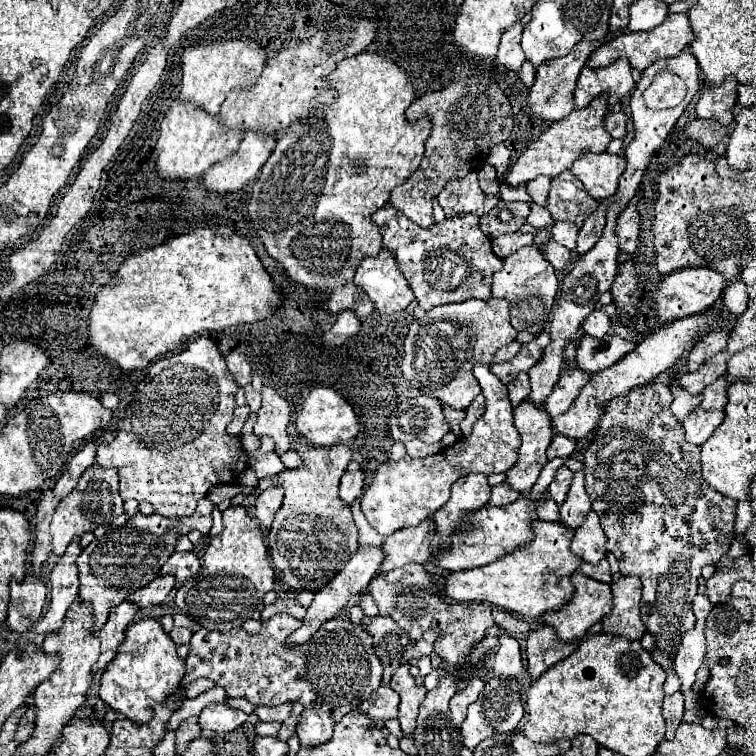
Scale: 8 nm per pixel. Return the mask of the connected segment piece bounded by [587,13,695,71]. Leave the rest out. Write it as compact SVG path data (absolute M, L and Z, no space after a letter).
M669 13L667 19L665 19L659 27L655 27L655 29L651 29L651 31L631 31L631 33L623 33L623 35L619 35L617 39L609 41L607 45L601 45L601 47L593 53L593 57L589 59L587 65L593 67L593 69L595 69L595 67L607 67L607 65L613 63L615 59L627 57L633 69L643 71L643 69L647 69L651 63L655 63L657 59L677 57L693 39L695 39L695 33L693 33L693 29L691 29L689 17L687 17L685 13Z

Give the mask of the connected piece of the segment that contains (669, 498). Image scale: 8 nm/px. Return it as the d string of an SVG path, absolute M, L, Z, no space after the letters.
M647 383L643 387L635 387L629 393L617 397L615 401L611 399L609 405L605 407L605 413L597 425L595 437L591 441L591 445L585 451L585 483L587 483L587 495L591 499L591 509L599 513L601 517L601 527L605 531L605 535L609 537L607 541L607 551L611 551L617 559L619 559L619 567L623 575L637 575L643 583L643 597L641 597L641 617L647 623L647 631L653 633L657 637L657 647L663 649L667 655L675 655L679 641L683 637L683 633L687 633L693 625L695 625L695 615L691 611L691 603L693 597L697 595L697 579L701 575L701 569L705 565L715 565L729 549L735 533L733 533L733 523L735 523L735 505L737 501L723 497L721 493L713 491L705 479L701 477L701 465L699 465L699 447L693 443L685 441L685 433L683 433L683 425L675 419L675 415L671 413L671 405L673 403L673 395L669 391L669 385L665 383Z

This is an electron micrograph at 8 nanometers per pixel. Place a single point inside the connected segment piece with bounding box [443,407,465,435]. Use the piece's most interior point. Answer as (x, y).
(454, 417)

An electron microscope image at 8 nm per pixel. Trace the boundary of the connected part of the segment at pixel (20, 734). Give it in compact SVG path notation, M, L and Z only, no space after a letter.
M29 705L25 717L21 717L21 725L17 729L17 741L23 743L25 739L29 739L33 735L33 731L35 731L35 707Z

